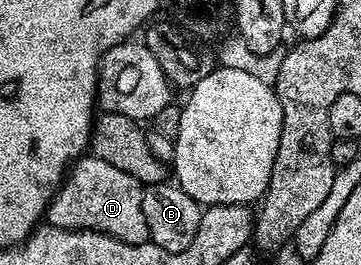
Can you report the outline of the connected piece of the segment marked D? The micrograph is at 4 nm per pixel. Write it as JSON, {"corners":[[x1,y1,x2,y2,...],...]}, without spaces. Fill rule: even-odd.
{"corners":[[82,156,74,161,65,181,49,201,48,225,64,230,94,230,138,246,149,241,147,220,143,220,142,189,142,183,127,176,127,172,119,172,119,168,98,158]]}

